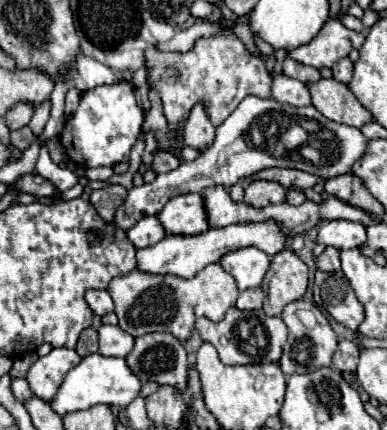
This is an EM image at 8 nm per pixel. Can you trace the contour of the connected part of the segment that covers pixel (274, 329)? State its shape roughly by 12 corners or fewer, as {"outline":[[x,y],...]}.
{"outline":[[279,317],[259,319],[269,331],[263,361],[279,361],[287,327]]}

